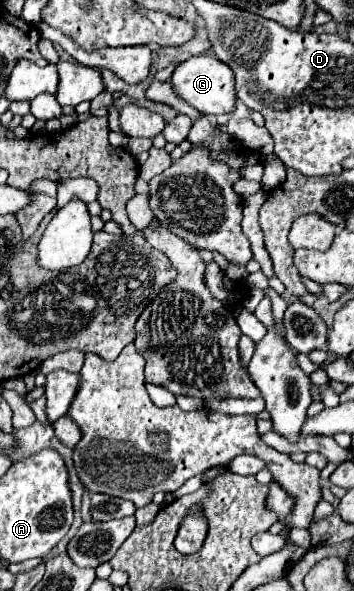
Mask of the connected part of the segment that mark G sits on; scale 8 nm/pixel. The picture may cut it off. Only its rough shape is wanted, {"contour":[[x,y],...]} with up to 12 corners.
{"contour":[[213,56],[181,62],[179,98],[205,116],[235,108],[235,76]]}

